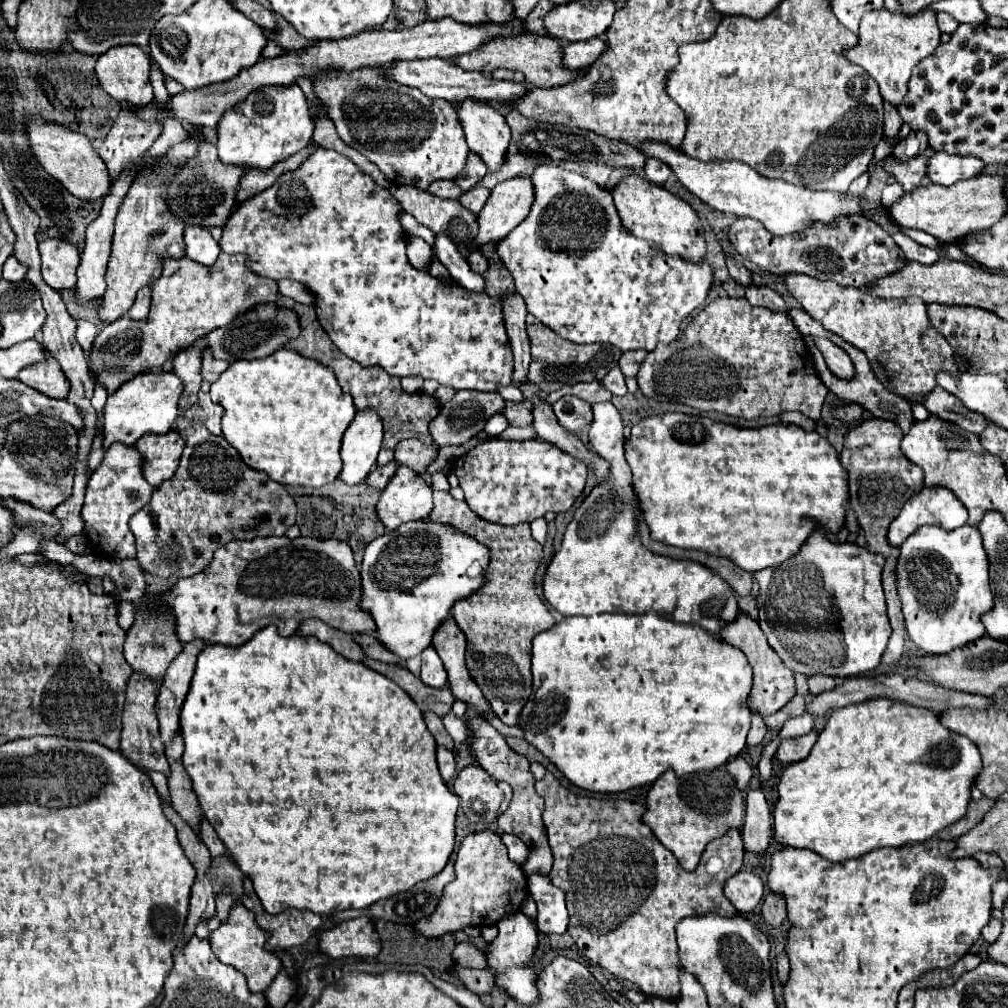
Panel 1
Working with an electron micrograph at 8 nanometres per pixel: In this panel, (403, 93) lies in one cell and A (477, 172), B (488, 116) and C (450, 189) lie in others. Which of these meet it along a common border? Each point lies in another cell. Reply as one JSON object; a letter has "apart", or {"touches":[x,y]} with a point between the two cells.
{"A":{"touches":[464,166]},"B":{"touches":[463,131]},"C":{"touches":[439,179]}}

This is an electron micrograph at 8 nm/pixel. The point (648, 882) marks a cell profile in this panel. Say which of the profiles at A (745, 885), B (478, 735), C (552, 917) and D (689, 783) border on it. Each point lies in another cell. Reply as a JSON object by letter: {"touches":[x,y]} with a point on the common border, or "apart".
{"A":{"touches":[724,893]},"B":{"touches":[545,826]},"C":{"touches":[564,898]},"D":{"touches":[672,852]}}

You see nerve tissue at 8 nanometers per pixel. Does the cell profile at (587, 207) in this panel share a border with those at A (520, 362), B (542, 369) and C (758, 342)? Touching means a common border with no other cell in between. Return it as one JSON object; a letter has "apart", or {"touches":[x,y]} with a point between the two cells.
{"A":{"touches":[523,300]},"B":{"touches":[568,339]},"C":{"touches":[665,345]}}

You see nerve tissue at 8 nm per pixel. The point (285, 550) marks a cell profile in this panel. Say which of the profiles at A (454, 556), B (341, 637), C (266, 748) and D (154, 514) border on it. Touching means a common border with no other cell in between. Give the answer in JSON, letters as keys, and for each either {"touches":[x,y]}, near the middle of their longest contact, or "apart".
{"A":{"touches":[360,598]},"B":{"touches":[325,623]},"C":{"touches":[252,637]},"D":{"touches":[255,537]}}

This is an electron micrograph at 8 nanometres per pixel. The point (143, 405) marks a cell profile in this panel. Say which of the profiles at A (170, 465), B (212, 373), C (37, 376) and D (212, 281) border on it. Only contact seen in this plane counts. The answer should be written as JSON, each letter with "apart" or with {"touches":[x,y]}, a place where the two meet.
{"A":{"touches":[153,432]},"B":"apart","C":"apart","D":{"touches":[132,378]}}

